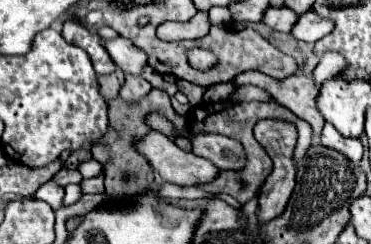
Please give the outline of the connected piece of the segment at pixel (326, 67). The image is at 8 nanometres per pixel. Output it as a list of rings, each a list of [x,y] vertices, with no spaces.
[[[325,53],[321,57],[321,63],[315,67],[313,77],[317,79],[317,83],[335,77],[339,71],[343,71],[347,67],[347,59],[341,53]]]

